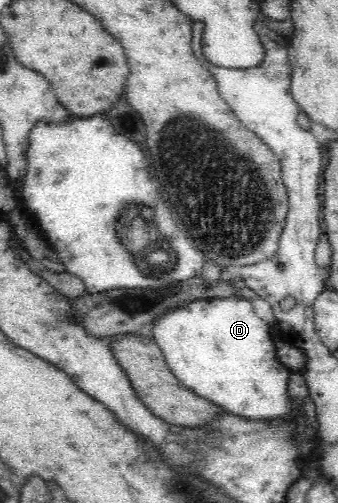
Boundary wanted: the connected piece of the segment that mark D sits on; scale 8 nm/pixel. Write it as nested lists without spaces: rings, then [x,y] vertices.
[[[231,297],[224,299],[203,299],[191,301],[183,306],[173,308],[173,310],[167,310],[163,314],[159,314],[153,322],[154,326],[152,329],[152,338],[160,346],[165,356],[167,367],[171,370],[171,373],[175,375],[181,385],[187,387],[192,392],[195,392],[199,397],[204,398],[212,404],[222,408],[224,412],[229,415],[251,418],[251,421],[263,422],[273,421],[274,418],[285,418],[286,415],[291,415],[294,410],[290,410],[290,398],[288,397],[288,377],[291,371],[283,366],[276,355],[277,347],[274,343],[274,338],[269,335],[269,326],[264,323],[253,311],[253,305],[245,298]]]

